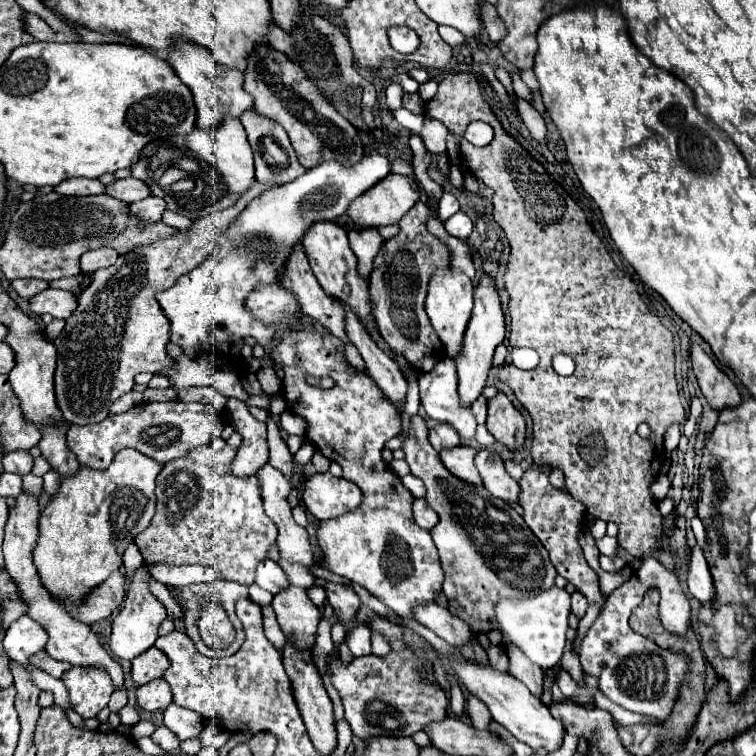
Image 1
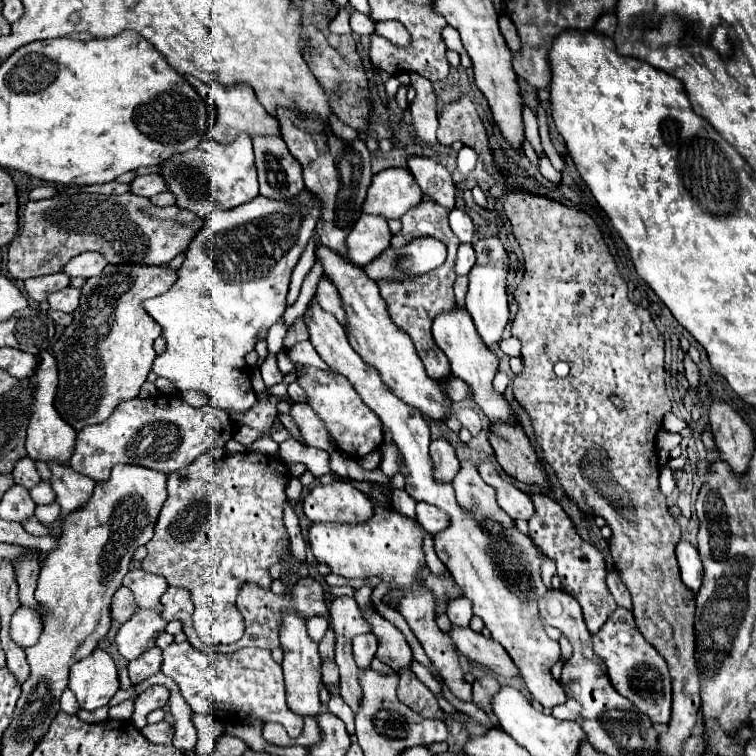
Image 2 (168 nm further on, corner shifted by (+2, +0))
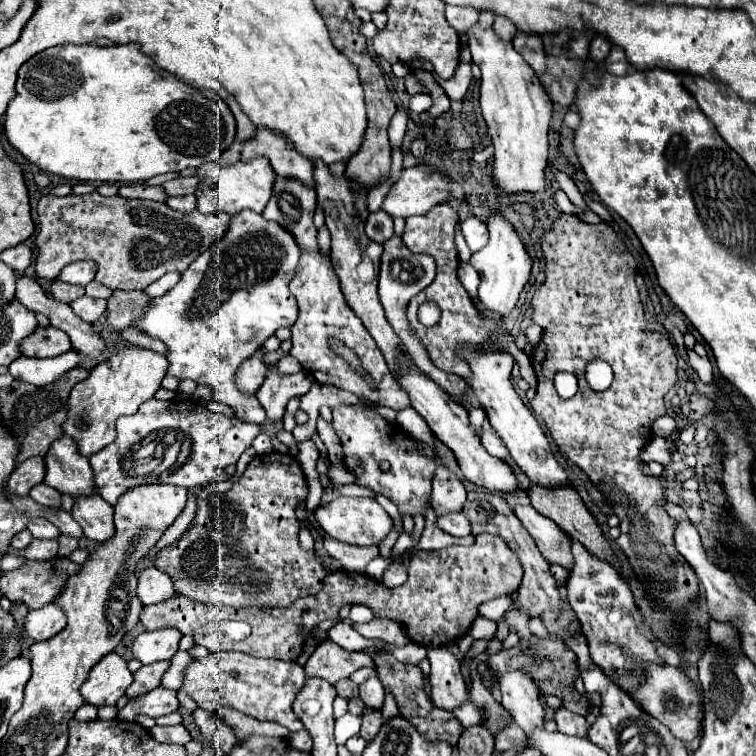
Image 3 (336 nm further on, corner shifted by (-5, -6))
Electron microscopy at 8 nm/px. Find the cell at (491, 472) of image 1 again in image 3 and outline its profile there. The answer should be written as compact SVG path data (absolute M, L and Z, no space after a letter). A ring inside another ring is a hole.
M517 505L515 515L535 539L541 555L549 563L571 569L571 537L565 531L561 531L549 517L537 513L537 509L533 509L531 505Z

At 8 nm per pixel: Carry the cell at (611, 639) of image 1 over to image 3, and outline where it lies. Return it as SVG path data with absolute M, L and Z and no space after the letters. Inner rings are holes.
M645 663L645 679L629 695L639 703L639 707L643 707L649 715L659 719L677 739L689 743L697 737L699 723L703 719L703 707L697 697L695 685L677 667Z

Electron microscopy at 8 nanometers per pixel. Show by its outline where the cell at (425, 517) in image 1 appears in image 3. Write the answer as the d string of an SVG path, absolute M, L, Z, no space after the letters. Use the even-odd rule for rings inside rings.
M453 513L453 515L441 515L437 517L437 527L453 537L467 537L471 535L469 521L463 513Z

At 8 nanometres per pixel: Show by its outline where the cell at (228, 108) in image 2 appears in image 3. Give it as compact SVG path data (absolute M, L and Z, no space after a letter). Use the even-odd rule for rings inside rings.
M257 127L255 135L241 141L241 161L247 161L257 155L267 157L277 175L297 177L309 187L315 185L311 159L303 157L281 133Z

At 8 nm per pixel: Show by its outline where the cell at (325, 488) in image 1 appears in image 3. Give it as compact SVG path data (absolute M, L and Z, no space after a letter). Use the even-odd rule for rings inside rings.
M337 497L315 509L313 515L325 533L349 545L379 545L393 525L387 511L375 499L369 497Z

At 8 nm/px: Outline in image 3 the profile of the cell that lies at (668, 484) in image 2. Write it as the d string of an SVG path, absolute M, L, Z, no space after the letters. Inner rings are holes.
M655 437L647 447L643 448L639 457L641 457L644 463L646 463L646 457L650 457L650 461L656 461L665 465L665 467L667 467L669 461L671 461L671 457L669 457L669 453L663 449L663 441L661 441L659 437Z

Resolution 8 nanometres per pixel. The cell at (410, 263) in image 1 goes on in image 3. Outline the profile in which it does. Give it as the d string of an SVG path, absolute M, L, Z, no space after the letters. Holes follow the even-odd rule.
M447 203L435 205L427 215L407 219L405 233L403 233L405 247L413 253L433 253L433 257L437 259L437 277L429 287L425 287L419 295L415 295L409 301L405 313L407 313L407 319L409 319L411 331L415 333L415 337L427 349L433 365L441 371L447 371L447 373L453 373L453 375L459 375L459 377L469 377L471 371L469 371L467 363L463 359L457 359L457 353L455 353L457 343L465 341L465 343L473 343L475 347L481 347L481 349L489 347L493 351L499 351L499 347L489 339L489 335L497 329L497 325L483 319L477 313L471 297L467 295L467 291L463 289L463 285L457 279L457 267L459 267L459 253L457 253L457 247L455 247L455 227L457 225L459 225L459 213L457 213L457 209L453 209ZM427 301L437 303L439 309L441 309L441 319L433 327L425 327L423 323L419 323L419 317L417 317L419 307Z

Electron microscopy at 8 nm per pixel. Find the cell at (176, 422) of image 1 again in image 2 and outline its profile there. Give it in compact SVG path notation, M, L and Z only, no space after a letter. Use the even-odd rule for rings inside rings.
M156 395L156 397L148 397L148 399L130 399L124 401L112 415L110 419L106 419L104 423L98 425L90 425L86 429L82 429L76 437L76 451L74 457L70 461L70 467L90 479L94 479L96 483L104 483L110 477L110 471L114 465L126 463L126 465L140 465L146 469L154 469L160 473L174 473L180 469L186 469L196 457L200 457L202 453L208 453L214 447L224 447L226 441L232 439L234 435L235 425L230 421L230 415L226 411L214 408L214 405L206 405L206 407L192 407L188 405L182 397L174 397L174 395Z

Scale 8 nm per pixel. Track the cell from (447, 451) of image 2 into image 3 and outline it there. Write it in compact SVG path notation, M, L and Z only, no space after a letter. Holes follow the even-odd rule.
M437 463L433 475L433 493L431 493L431 505L435 509L435 515L461 511L465 497L467 491L463 487L463 481L457 479L457 475L447 465Z

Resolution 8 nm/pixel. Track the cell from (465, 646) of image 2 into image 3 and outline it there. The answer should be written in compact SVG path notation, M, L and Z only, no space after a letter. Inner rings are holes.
M513 671L513 673L501 675L499 677L499 689L501 689L501 695L503 695L501 705L515 717L515 721L519 723L519 727L525 733L531 731L533 727L543 725L543 705L541 705L541 699L539 699L539 691L537 691L537 685L533 683L533 679L527 673Z

